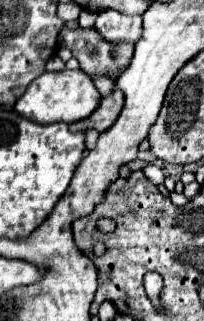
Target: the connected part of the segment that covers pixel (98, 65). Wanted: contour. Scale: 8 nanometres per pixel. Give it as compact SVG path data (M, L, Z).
M62 28L60 46L72 50L74 58L80 62L80 70L86 74L114 80L130 66L134 54L134 44L110 44L108 40L100 38L100 32L94 28L82 32Z

